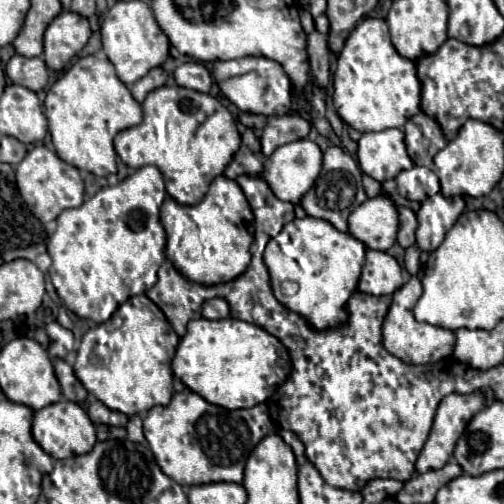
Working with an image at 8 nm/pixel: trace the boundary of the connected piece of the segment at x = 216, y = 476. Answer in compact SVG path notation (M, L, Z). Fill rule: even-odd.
M189 388L175 392L167 406L153 406L143 420L143 432L151 446L151 452L157 458L157 464L165 474L169 474L181 486L193 484L211 484L211 482L243 482L243 470L247 458L255 450L255 446L269 434L275 432L275 426L269 418L267 406L257 404L249 410L225 410L221 406L205 402L199 394L191 392Z

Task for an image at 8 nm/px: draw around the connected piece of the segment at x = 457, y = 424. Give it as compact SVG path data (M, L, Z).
M477 392L477 394L449 394L441 400L439 408L437 408L437 414L435 414L435 420L433 420L433 428L431 428L431 434L417 458L417 464L415 464L415 470L417 472L425 472L425 470L435 470L435 468L441 468L445 466L451 456L453 456L453 450L455 450L455 444L459 440L459 436L463 434L465 426L471 422L471 418L485 408L485 398L483 398L483 392Z

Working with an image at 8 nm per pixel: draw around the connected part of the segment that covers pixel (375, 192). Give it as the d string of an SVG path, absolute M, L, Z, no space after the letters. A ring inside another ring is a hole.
M363 174L363 188L365 188L365 192L367 192L367 196L369 196L369 198L379 196L379 194L381 194L381 190L383 190L381 182L377 182L377 180L369 178L367 174Z

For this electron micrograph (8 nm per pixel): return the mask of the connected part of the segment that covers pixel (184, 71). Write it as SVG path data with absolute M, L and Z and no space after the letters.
M185 62L179 68L175 68L173 78L179 86L199 90L199 92L209 92L211 88L211 74L201 62Z

